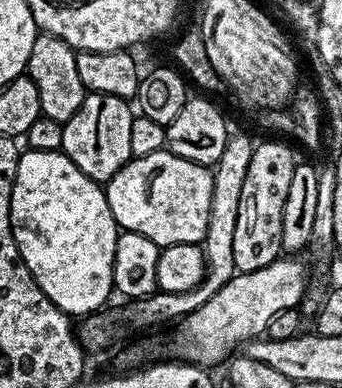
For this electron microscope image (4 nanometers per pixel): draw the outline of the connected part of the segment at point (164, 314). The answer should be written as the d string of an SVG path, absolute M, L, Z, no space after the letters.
M238 133L227 136L226 146L224 147L224 155L220 155L218 164L213 166L214 182L212 183L212 211L208 217L208 231L204 245L206 254L206 274L204 279L196 287L192 287L192 291L180 291L179 293L163 293L155 291L149 297L139 297L131 300L130 305L123 313L106 313L107 311L99 311L97 313L88 313L81 318L76 325L76 336L78 344L82 346L87 354L102 353L118 336L122 333L122 328L125 325L135 325L136 328L142 329L145 326L158 325L164 321L177 323L183 317L192 315L192 311L196 311L196 307L204 307L204 303L208 303L208 299L212 299L212 295L216 295L216 291L220 291L220 287L224 287L224 283L228 283L228 279L232 279L236 272L234 268L234 260L232 259L232 243L234 237L232 234L236 232L236 214L240 211L240 191L244 187L244 174L248 172L248 163L252 163L252 151L254 150L255 142L249 141L244 134Z

